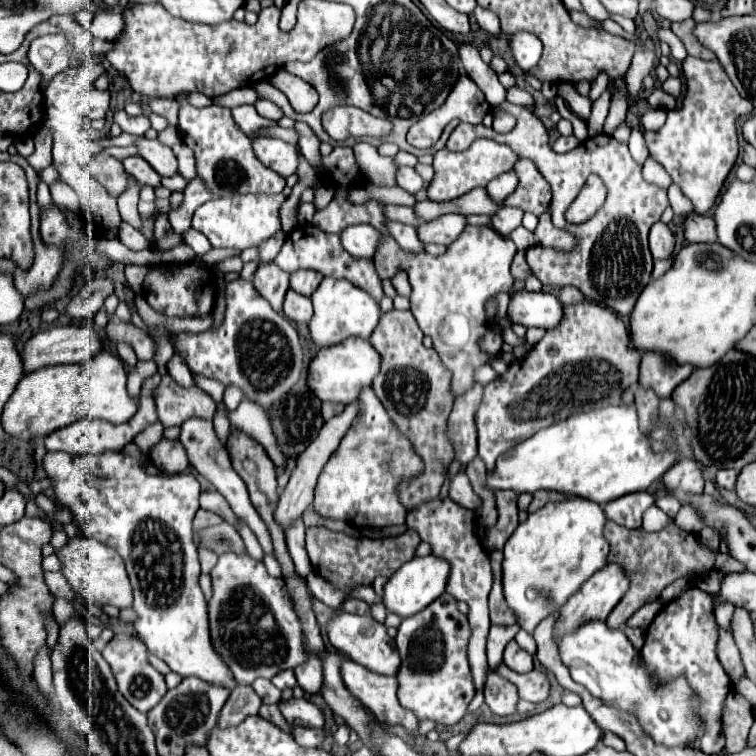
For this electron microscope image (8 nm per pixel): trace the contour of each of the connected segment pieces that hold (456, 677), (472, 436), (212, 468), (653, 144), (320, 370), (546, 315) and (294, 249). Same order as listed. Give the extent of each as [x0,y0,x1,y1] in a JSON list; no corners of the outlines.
[[396,593,476,725],[448,383,484,467],[180,417,274,557],[644,57,754,213],[306,337,380,405],[508,289,562,329],[274,229,382,303]]

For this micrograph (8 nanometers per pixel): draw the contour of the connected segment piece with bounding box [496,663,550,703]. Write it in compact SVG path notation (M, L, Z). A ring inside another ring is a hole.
M500 663L496 667L496 673L504 679L508 679L510 683L514 683L518 687L520 699L524 701L532 701L532 703L542 703L548 695L550 695L550 681L548 675L540 669L532 669L528 673L516 673L512 669L508 669L504 663Z

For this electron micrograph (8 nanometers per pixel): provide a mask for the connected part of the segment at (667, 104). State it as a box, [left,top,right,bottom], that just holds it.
[646,90,676,110]

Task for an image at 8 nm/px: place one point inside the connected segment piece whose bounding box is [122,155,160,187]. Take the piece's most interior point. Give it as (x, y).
(137, 166)

